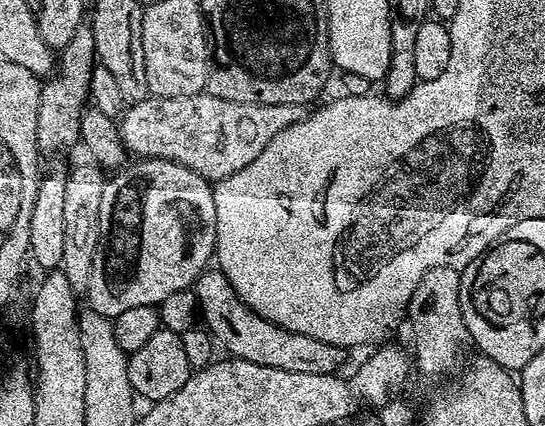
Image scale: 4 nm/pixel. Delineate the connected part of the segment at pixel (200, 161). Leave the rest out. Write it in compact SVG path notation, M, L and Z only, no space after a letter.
M207 91L186 97L154 97L134 101L119 118L121 142L134 158L158 157L179 163L210 183L243 171L251 159L287 127L306 116L304 105L260 105L219 99Z

